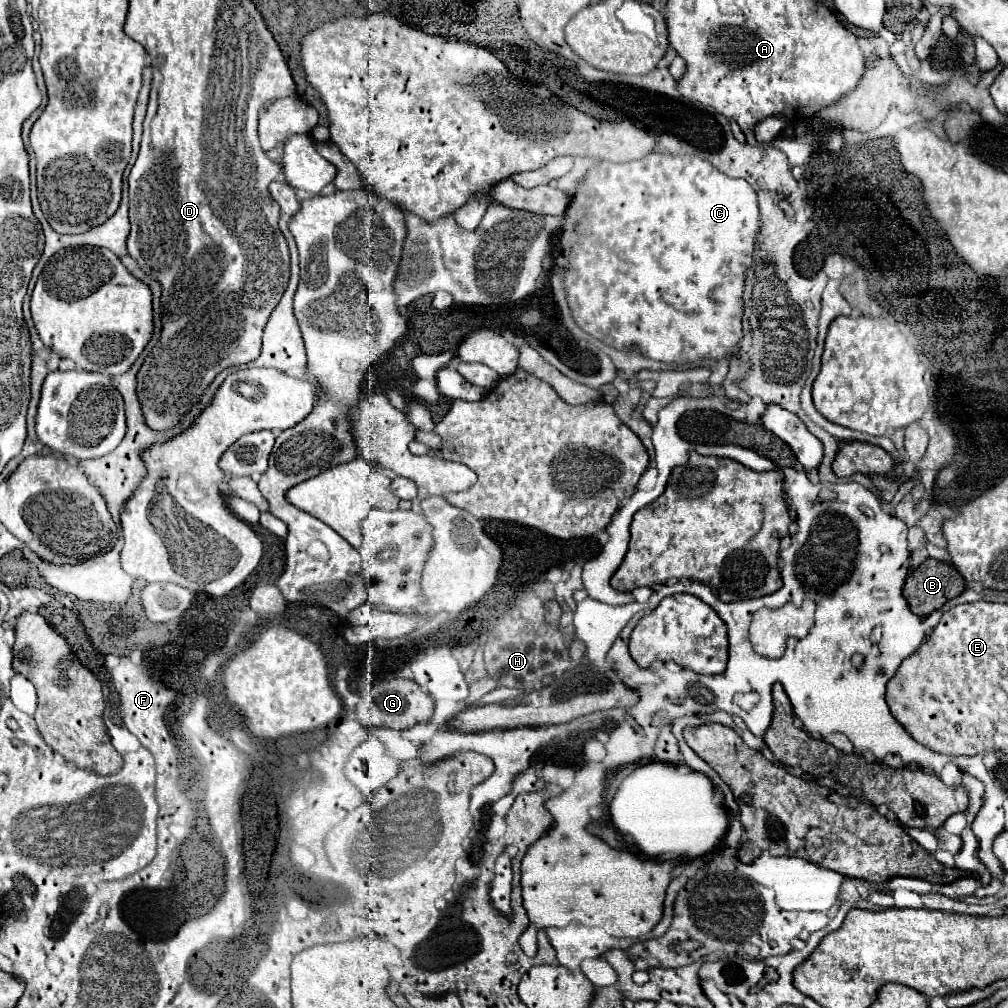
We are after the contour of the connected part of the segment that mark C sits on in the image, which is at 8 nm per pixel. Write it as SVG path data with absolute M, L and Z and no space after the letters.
M650 152L640 160L626 162L626 164L614 164L614 162L598 162L592 166L586 176L578 182L574 196L566 208L564 224L560 228L560 238L556 244L556 256L554 256L554 270L560 272L564 280L566 290L566 302L570 306L570 312L576 320L576 324L588 332L590 336L598 338L606 346L612 346L616 350L638 350L642 356L650 360L658 360L664 364L700 364L702 360L722 360L732 358L740 352L742 342L742 316L744 316L744 284L748 270L756 264L754 252L756 252L756 236L760 232L760 208L758 208L758 196L756 190L740 180L730 178L716 170L710 162L698 158L698 156L670 156L660 152Z

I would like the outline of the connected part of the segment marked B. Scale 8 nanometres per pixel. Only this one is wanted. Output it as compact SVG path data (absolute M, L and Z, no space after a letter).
M928 558L908 574L904 596L908 598L912 612L928 616L934 610L940 610L948 600L960 596L964 588L966 580L952 564Z

